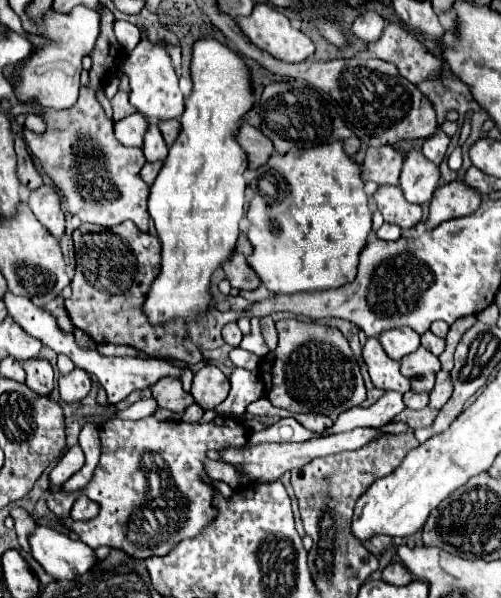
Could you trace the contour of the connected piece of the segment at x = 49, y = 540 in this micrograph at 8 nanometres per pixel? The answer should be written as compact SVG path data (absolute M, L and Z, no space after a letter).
M45 526L35 528L29 544L33 558L53 580L77 580L99 562L95 550L87 548L87 544Z

